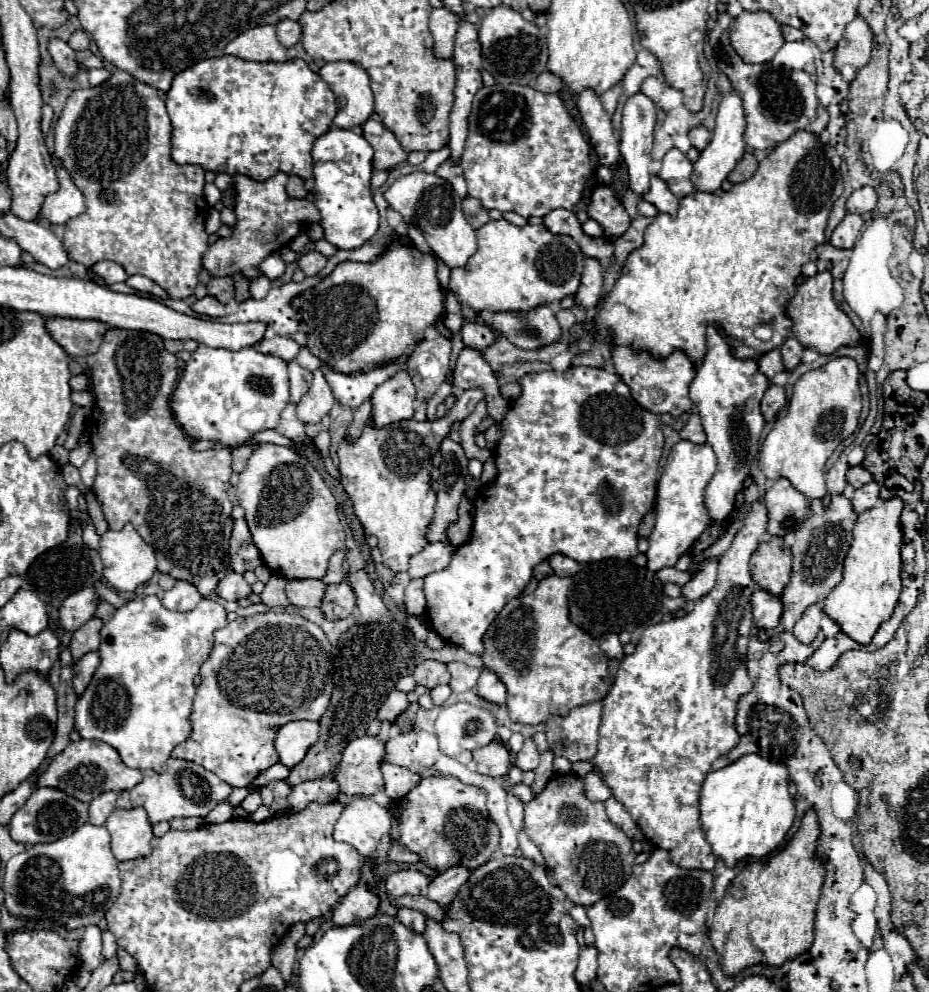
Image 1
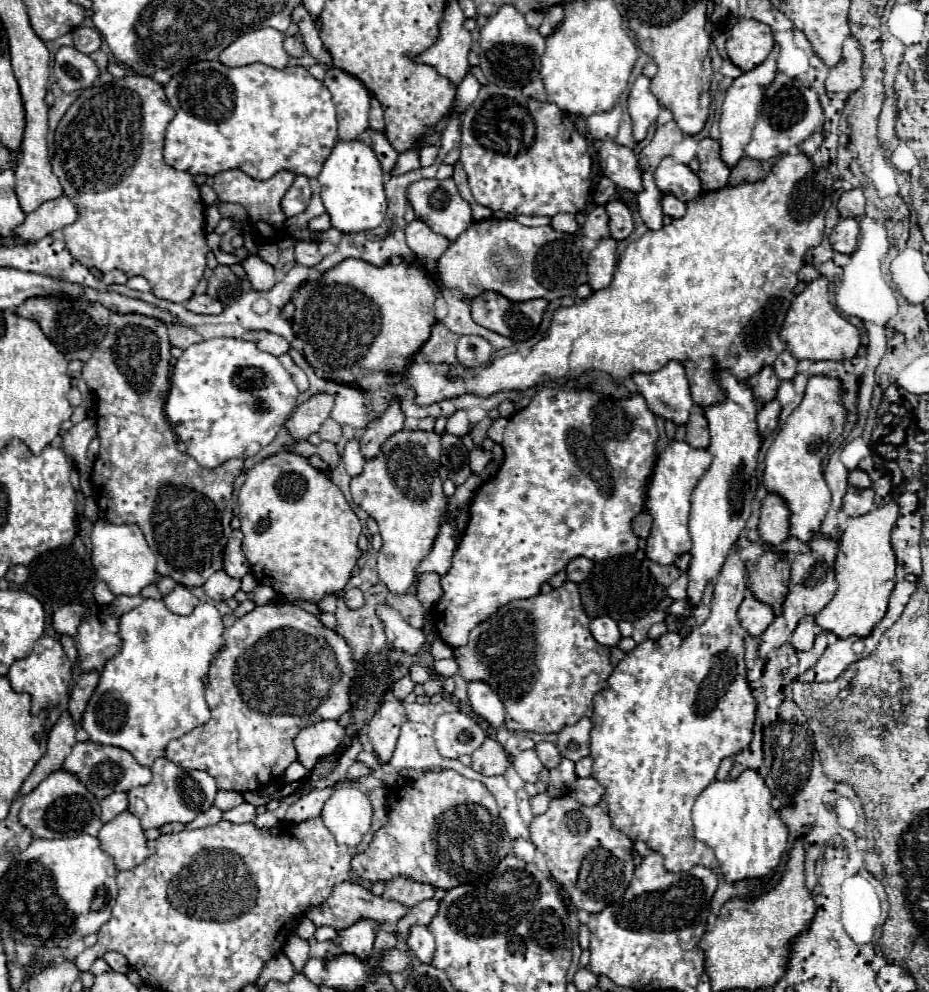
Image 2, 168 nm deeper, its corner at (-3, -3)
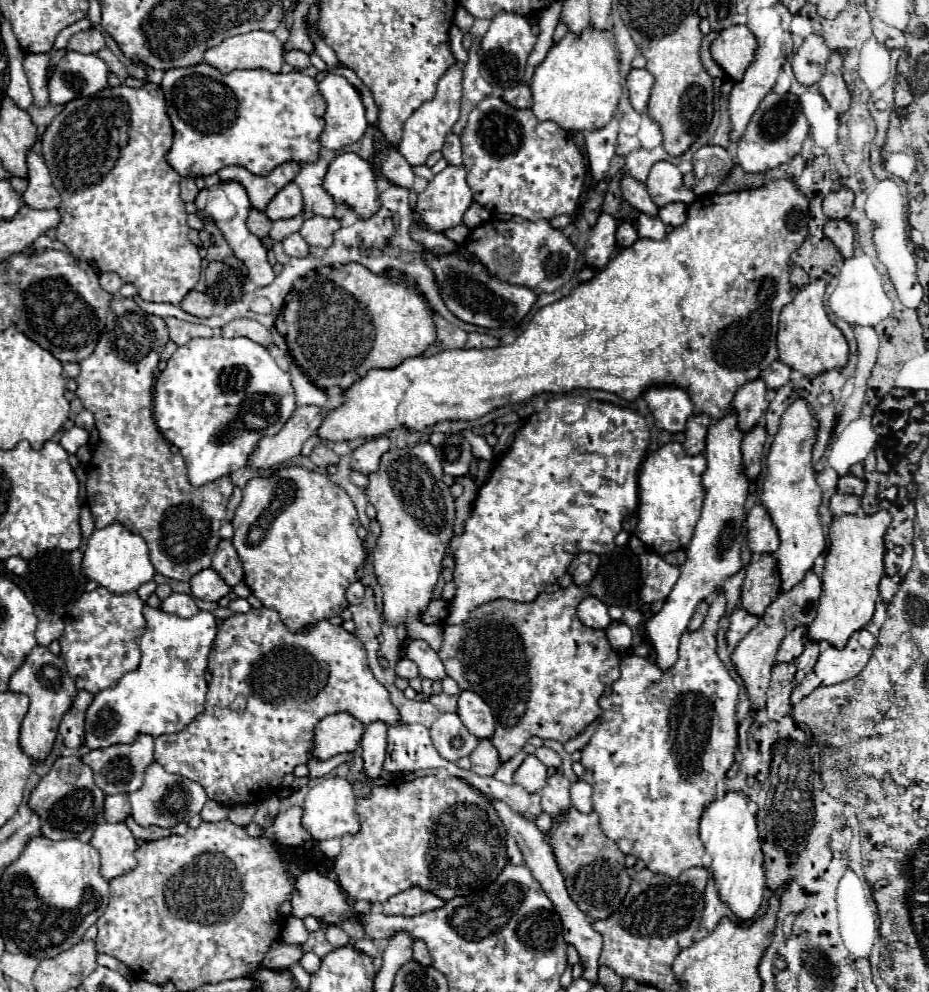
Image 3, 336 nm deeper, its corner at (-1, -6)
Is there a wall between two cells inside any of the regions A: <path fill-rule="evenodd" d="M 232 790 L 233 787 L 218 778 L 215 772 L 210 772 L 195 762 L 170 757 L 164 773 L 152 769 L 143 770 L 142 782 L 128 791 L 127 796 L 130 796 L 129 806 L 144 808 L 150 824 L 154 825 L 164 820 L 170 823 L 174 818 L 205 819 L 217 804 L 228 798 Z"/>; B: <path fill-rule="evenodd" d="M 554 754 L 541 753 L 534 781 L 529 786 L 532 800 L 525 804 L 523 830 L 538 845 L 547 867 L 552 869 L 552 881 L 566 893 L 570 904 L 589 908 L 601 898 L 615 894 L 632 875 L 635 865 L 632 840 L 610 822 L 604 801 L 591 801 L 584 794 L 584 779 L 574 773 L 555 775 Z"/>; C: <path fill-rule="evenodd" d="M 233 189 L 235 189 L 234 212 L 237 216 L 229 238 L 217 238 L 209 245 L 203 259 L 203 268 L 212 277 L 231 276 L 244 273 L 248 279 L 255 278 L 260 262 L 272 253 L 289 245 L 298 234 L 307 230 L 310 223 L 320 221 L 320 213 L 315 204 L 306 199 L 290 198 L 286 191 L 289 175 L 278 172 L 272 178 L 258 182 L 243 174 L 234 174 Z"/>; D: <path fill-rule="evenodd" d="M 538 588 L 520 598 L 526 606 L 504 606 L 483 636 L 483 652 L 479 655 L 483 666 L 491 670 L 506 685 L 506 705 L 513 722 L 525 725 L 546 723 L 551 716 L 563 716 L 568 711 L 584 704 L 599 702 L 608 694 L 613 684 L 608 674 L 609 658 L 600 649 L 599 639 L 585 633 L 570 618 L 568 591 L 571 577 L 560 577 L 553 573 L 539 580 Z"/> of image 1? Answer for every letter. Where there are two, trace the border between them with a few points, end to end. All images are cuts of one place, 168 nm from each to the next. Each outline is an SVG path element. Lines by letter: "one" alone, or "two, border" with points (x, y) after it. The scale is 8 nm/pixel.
A: one
B: two, border (554, 774), (543, 789), (533, 797)
C: one
D: one

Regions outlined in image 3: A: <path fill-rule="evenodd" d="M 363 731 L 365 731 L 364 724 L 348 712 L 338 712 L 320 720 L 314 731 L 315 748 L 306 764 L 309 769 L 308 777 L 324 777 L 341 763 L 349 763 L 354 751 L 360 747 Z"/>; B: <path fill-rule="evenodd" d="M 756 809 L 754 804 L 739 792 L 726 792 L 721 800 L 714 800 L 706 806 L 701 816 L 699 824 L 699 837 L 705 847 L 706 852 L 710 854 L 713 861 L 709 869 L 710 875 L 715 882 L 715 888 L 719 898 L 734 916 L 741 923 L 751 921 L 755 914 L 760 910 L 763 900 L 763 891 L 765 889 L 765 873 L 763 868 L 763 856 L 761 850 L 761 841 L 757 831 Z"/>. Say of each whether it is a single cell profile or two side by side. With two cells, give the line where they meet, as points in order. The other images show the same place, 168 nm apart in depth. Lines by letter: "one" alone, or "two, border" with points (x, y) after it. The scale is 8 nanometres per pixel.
A: two, border (352, 753), (338, 753), (327, 759), (320, 759), (311, 755)
B: one

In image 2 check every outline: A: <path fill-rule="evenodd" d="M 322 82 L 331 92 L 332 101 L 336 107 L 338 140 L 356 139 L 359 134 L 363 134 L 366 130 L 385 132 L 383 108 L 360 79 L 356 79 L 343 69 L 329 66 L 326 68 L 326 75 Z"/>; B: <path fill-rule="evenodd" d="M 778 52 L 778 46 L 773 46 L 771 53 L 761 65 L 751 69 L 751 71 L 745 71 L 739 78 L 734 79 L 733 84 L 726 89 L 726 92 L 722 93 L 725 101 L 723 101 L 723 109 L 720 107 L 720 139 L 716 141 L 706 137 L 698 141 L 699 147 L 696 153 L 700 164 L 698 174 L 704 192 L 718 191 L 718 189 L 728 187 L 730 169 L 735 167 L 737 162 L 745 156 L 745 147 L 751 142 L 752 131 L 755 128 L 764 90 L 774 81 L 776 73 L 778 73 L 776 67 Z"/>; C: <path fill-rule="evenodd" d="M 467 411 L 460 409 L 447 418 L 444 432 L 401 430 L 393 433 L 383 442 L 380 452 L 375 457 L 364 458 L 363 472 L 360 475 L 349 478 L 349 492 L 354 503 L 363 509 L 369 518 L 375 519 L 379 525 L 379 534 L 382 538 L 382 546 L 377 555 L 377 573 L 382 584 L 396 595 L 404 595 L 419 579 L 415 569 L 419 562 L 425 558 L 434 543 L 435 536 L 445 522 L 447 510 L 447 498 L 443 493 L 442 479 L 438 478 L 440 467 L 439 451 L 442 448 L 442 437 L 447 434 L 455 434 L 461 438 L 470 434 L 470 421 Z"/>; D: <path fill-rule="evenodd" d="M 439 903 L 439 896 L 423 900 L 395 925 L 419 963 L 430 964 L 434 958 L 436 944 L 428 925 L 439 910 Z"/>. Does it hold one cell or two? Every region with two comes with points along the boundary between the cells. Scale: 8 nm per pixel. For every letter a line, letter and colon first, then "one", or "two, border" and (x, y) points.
A: two, border (370, 93), (369, 111), (368, 129)
B: two, border (718, 141), (720, 160), (729, 169)
C: one
D: two, border (427, 926), (414, 923), (403, 937)

